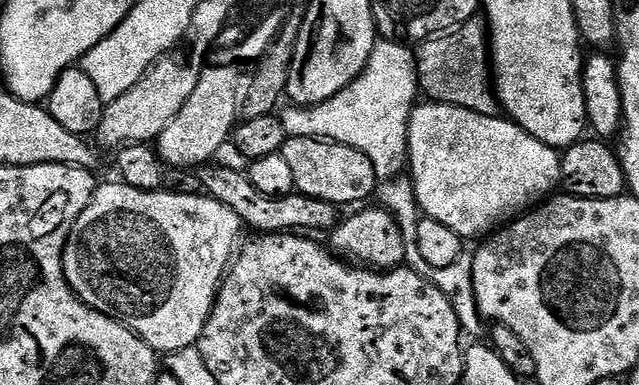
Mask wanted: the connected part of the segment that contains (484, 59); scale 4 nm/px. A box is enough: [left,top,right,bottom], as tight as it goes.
[416,20,499,117]

